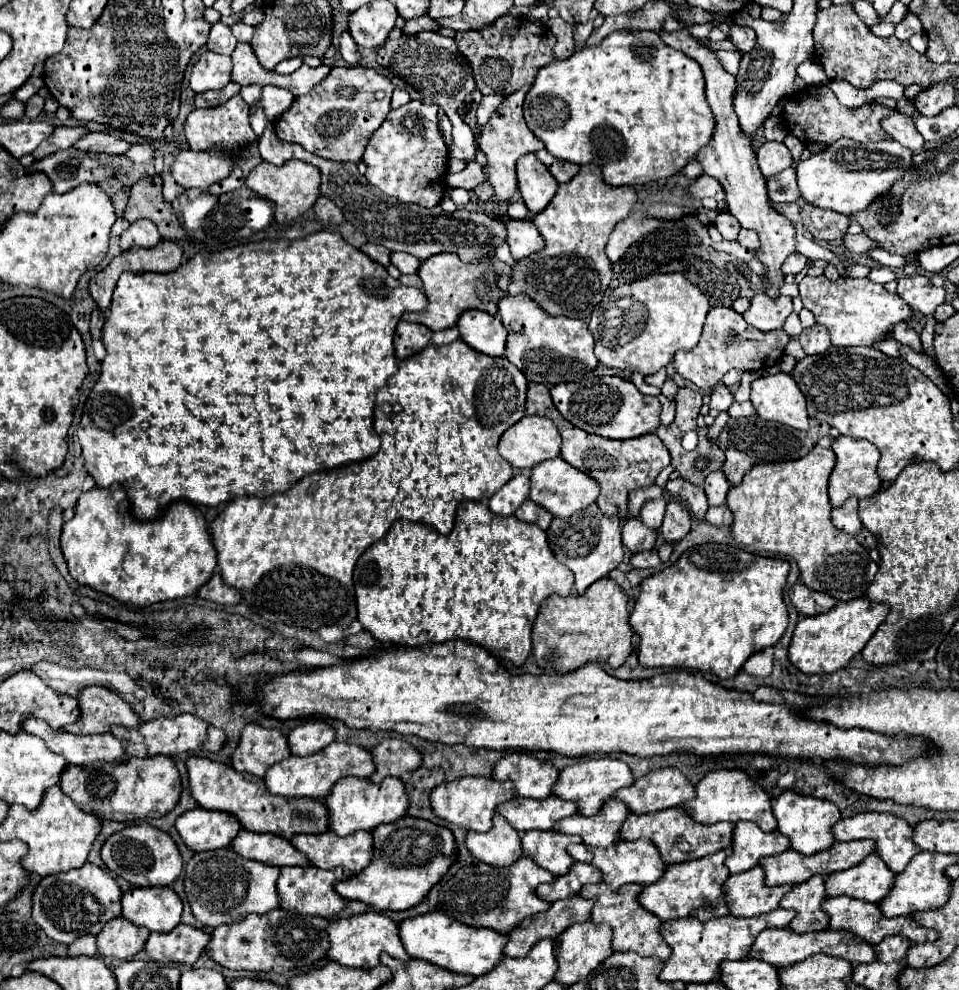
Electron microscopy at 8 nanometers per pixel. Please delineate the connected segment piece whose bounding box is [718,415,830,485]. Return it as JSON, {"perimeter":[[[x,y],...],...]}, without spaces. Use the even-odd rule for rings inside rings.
{"perimeter":[[[750,415],[750,417],[738,417],[730,419],[720,433],[718,447],[724,451],[726,461],[724,461],[724,475],[732,485],[738,485],[748,469],[760,463],[776,463],[776,461],[790,461],[790,459],[800,459],[812,451],[812,447],[818,443],[818,439],[830,435],[830,425],[818,419],[810,419],[810,429],[808,431],[798,431],[780,423],[768,423],[760,415]]]}

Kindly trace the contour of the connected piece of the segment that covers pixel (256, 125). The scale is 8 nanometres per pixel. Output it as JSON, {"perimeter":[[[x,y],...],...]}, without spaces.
{"perimeter":[[[259,102],[255,103],[250,108],[249,122],[257,137],[257,140],[259,140],[262,133],[264,132],[264,129],[269,123]]]}

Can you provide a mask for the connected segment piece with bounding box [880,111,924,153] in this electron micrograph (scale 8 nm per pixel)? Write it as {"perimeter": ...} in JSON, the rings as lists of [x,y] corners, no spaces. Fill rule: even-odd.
{"perimeter":[[[894,111],[894,113],[890,113],[888,117],[884,117],[884,119],[880,121],[880,125],[882,125],[882,129],[884,129],[894,141],[898,141],[900,145],[912,149],[914,153],[922,149],[924,139],[922,139],[922,135],[916,131],[916,127],[914,127],[912,119],[908,119],[908,115],[904,115],[904,113],[900,113],[900,111]]]}

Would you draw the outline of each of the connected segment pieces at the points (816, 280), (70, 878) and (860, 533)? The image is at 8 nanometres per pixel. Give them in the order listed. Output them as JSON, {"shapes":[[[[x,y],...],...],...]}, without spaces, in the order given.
{"shapes":[[[[804,277],[800,281],[800,297],[806,309],[810,309],[820,325],[830,331],[832,345],[836,347],[854,347],[854,345],[872,345],[892,331],[894,323],[908,321],[912,309],[896,295],[888,293],[884,285],[872,283],[868,279],[838,279],[828,281],[822,277]]],[[[84,863],[80,869],[48,875],[34,887],[32,919],[50,939],[70,945],[80,935],[96,935],[104,923],[118,917],[120,895],[120,887],[104,869],[94,863]]],[[[852,497],[844,505],[832,509],[832,525],[848,535],[852,535],[856,541],[860,541],[866,549],[876,547],[876,537],[862,525],[858,517],[858,499]]]]}

